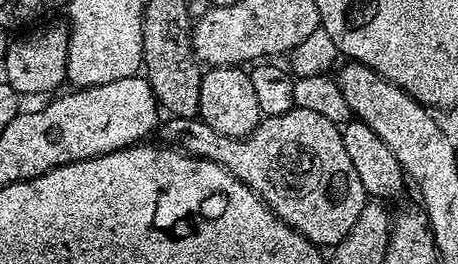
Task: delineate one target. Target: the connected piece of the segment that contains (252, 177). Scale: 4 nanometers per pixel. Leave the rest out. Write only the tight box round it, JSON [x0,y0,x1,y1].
[159,104,367,248]

